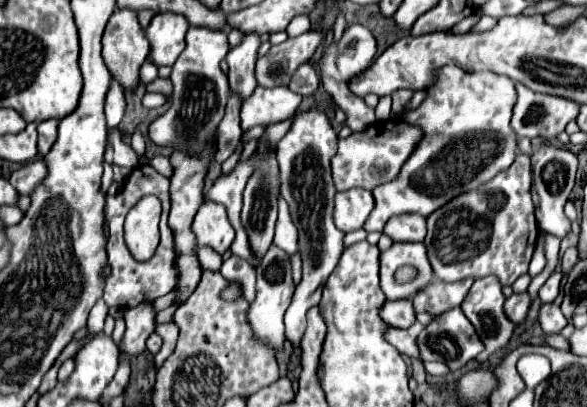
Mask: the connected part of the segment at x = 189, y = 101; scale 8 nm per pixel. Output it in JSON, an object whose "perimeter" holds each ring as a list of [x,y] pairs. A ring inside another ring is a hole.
{"perimeter":[[[189,27],[185,35],[185,49],[177,57],[171,73],[173,81],[173,103],[165,115],[149,125],[149,137],[157,145],[171,145],[173,149],[197,153],[205,147],[207,139],[213,139],[217,125],[225,113],[229,99],[227,77],[223,75],[219,63],[229,51],[227,33],[209,31],[205,27]]]}

